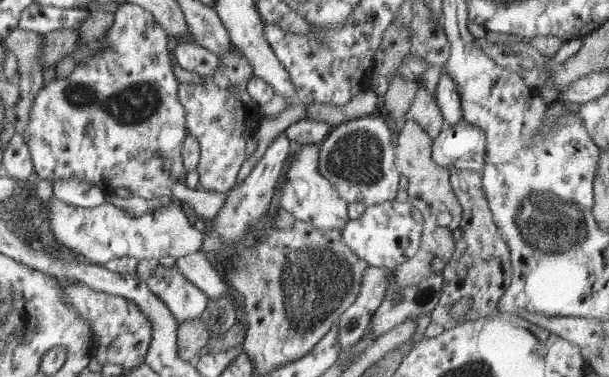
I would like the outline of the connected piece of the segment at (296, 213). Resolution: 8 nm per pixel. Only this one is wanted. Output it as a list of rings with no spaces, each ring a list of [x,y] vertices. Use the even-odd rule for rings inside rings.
[[[305,143],[298,147],[299,152],[293,153],[293,163],[289,167],[289,172],[286,172],[286,179],[282,181],[281,208],[291,214],[295,221],[313,224],[315,228],[342,229],[350,220],[349,204],[337,194],[333,184],[318,171],[320,144]]]

